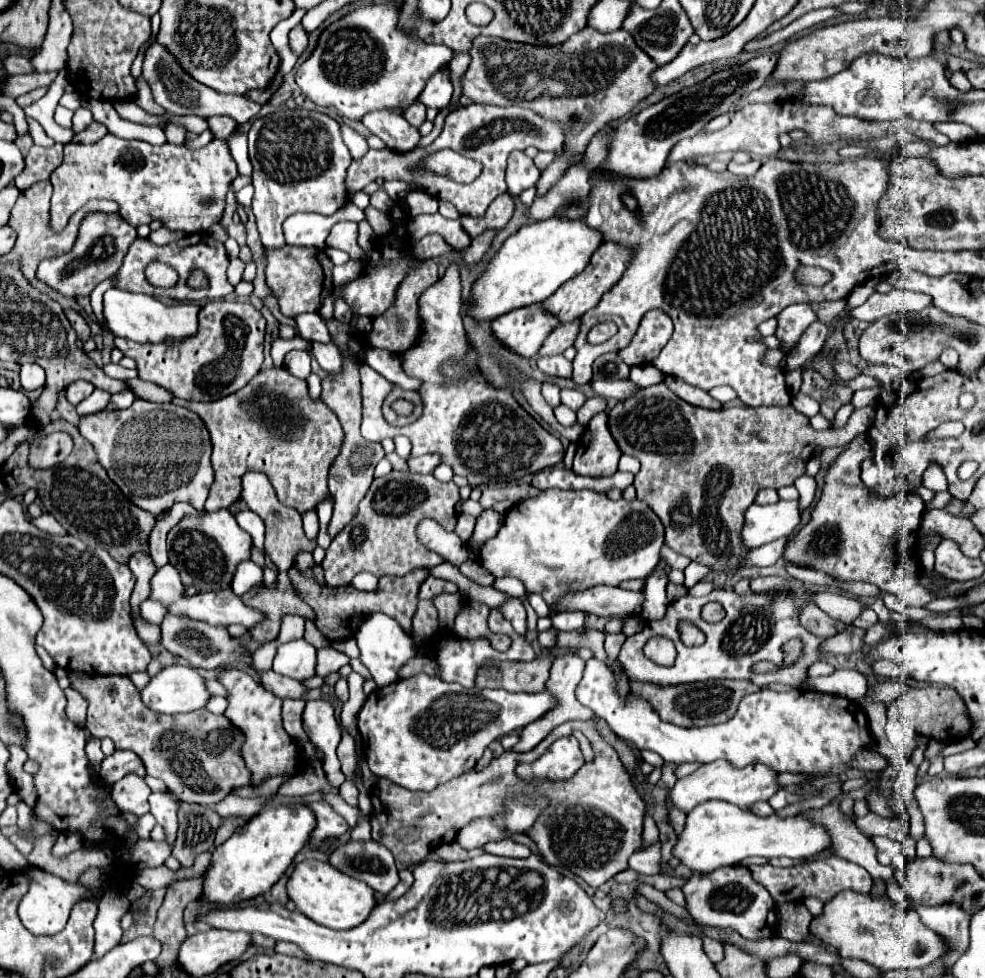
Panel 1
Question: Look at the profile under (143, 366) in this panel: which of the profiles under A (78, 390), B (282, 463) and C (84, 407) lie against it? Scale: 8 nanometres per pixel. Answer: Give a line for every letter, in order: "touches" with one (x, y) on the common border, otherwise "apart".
A: apart
B: touches (222, 397)
C: apart

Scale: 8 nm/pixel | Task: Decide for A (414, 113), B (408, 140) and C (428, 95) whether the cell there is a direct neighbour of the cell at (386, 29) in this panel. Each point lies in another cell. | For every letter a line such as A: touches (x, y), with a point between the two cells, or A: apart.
A: touches (410, 105)
B: touches (376, 110)
C: touches (430, 79)

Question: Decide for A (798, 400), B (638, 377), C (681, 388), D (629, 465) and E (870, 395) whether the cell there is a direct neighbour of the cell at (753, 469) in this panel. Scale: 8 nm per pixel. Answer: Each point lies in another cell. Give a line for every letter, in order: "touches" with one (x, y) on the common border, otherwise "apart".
A: touches (799, 412)
B: touches (651, 384)
C: touches (688, 401)
D: touches (637, 459)
E: touches (865, 406)

